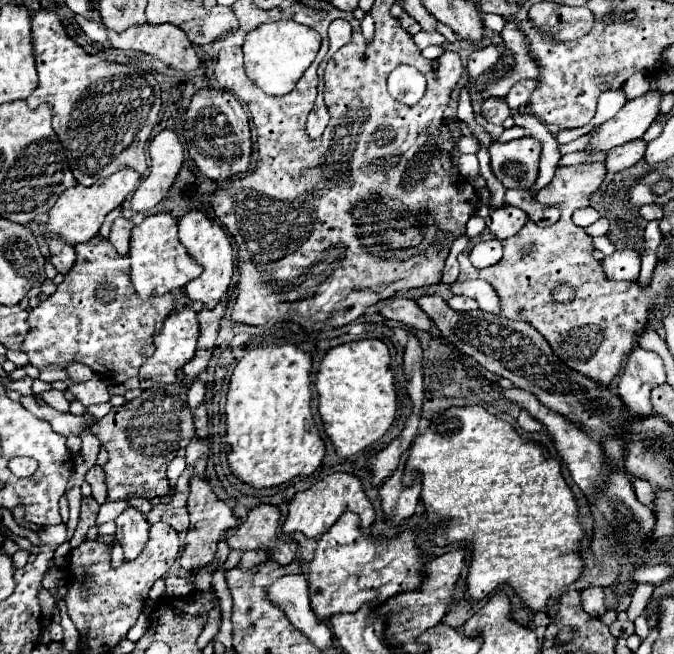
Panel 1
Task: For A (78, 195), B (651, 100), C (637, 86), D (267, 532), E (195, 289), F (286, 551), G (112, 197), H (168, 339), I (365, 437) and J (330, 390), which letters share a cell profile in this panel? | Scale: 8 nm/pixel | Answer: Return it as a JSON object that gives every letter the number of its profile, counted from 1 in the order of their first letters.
{"A":1,"B":2,"C":3,"D":4,"E":5,"F":4,"G":1,"H":6,"I":7,"J":7}

